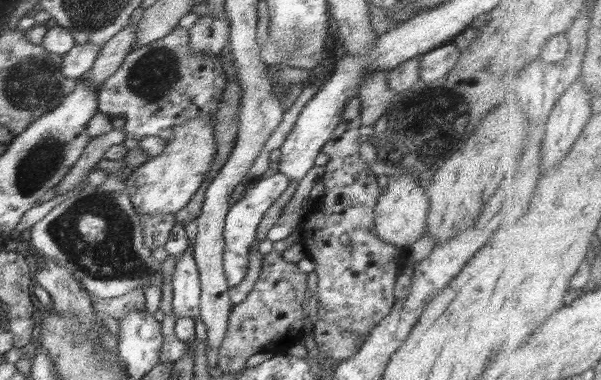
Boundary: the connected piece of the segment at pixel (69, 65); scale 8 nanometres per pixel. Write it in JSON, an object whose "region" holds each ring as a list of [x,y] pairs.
{"region":[[[76,44],[61,59],[60,71],[64,77],[79,80],[92,67],[102,45]]]}

